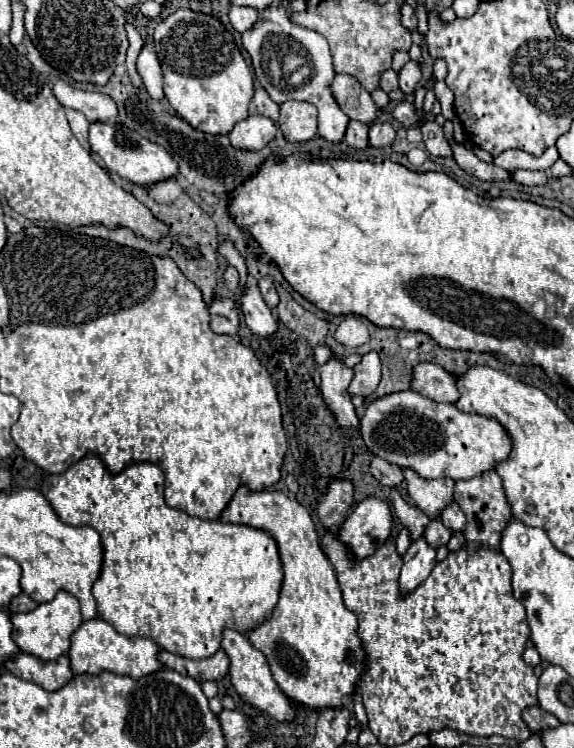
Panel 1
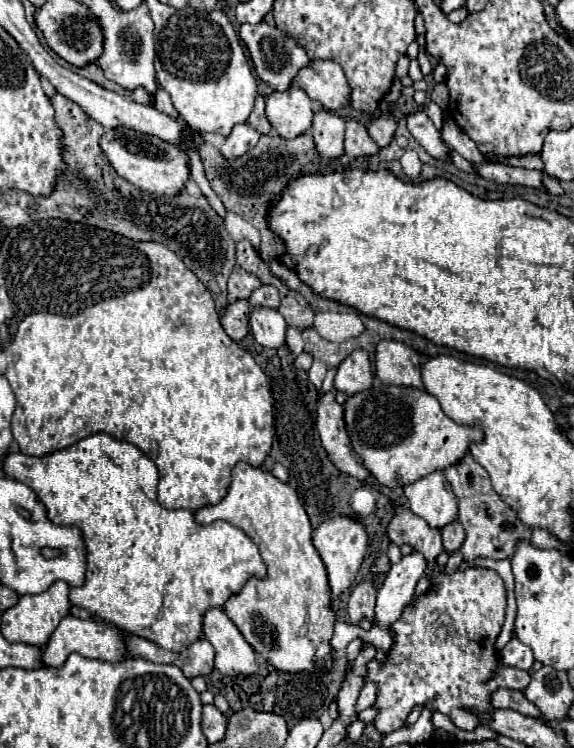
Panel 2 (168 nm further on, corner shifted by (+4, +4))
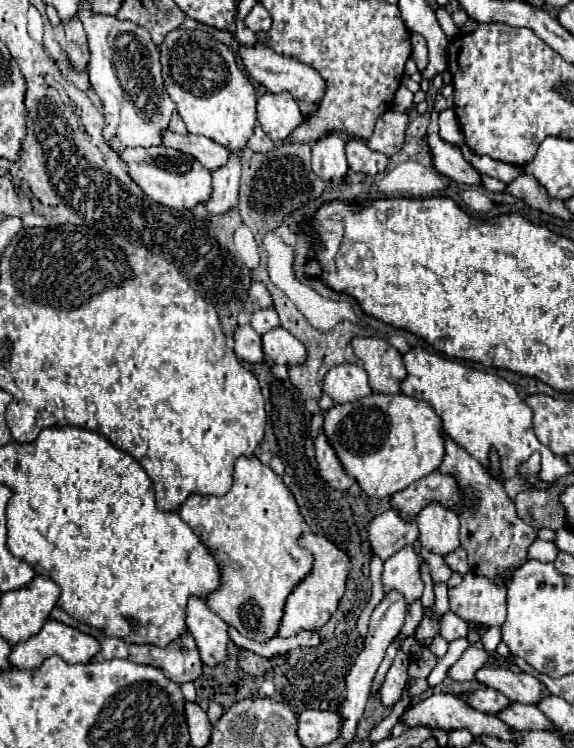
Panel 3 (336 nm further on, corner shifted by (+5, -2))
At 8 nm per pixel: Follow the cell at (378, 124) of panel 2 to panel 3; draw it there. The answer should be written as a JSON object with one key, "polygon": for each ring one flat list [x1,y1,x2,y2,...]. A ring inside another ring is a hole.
{"polygon":[[395,109,385,111,377,123,375,123,375,131,371,135,371,139,367,141,367,145,373,151,379,151,387,157,395,155,401,151,403,143,405,143,405,129,407,129,407,113,399,113]]}

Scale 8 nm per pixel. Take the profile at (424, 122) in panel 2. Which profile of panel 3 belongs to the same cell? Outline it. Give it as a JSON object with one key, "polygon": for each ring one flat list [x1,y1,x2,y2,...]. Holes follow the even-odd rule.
{"polygon":[[429,133,427,143,433,153,433,165,441,175,451,177,457,183,475,185,475,187,481,185,481,173,477,169,473,169,473,165,469,161,465,161,459,147,445,143,439,137,439,133]]}

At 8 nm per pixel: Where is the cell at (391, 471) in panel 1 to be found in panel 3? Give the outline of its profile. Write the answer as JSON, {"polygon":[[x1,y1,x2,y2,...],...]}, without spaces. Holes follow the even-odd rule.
{"polygon":[[319,431,319,437,317,437,317,445,315,447,317,447,315,453,317,453,319,475,323,475,323,479,327,479,327,483,331,483,331,487,341,489,341,491,347,491,355,483,355,479,351,479,343,471,337,455,331,449,331,445,327,443,327,437,323,435,323,431]]}

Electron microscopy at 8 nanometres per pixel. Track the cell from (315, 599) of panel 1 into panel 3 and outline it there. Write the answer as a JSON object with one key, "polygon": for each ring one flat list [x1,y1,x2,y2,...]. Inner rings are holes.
{"polygon":[[255,455,239,457,231,491,223,497,193,493,179,507,179,517,189,523,219,567,219,589,205,597,207,607,253,641,275,637,287,595,313,563,313,555,297,543,305,521,281,477]]}

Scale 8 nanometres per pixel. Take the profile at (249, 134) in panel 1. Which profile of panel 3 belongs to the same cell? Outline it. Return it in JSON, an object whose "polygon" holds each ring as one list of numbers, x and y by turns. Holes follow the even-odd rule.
{"polygon":[[231,153,229,163,213,173,213,195,205,203,211,215,225,215,239,203,239,179,241,179,241,157]]}

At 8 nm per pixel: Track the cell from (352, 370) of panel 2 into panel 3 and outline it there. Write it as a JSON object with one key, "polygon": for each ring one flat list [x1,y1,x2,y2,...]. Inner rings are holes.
{"polygon":[[337,365,327,371,323,379,323,393,333,399,333,403,353,403,371,395,367,385,367,373,357,365]]}

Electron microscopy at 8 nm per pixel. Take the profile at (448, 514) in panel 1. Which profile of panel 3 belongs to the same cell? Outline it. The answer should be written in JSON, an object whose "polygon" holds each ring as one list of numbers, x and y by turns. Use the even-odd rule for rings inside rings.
{"polygon":[[459,547,457,551,445,555,445,563,451,567,451,571,455,571,459,575,467,575,471,571,469,565,467,565,467,553,465,553,463,547]]}

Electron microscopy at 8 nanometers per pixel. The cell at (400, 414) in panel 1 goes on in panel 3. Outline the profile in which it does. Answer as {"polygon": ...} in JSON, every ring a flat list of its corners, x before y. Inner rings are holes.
{"polygon":[[371,393,361,401,331,407,323,419,323,433,327,435,331,447,335,449,337,459,343,463,347,475,351,475,369,497,391,497,393,493,403,491,411,483,433,473,441,465,445,453,441,431,443,431,441,419,433,411,433,407,403,393,397,395]]}

